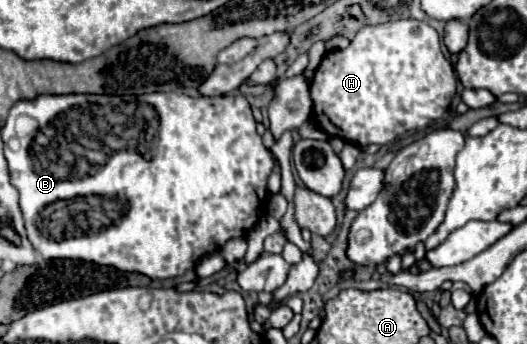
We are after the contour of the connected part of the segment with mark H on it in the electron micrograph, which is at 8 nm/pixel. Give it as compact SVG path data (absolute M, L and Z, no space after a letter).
M418 19L384 23L378 27L364 27L354 41L340 51L330 51L322 57L310 85L310 97L318 127L328 135L342 137L354 145L386 145L396 141L406 131L426 129L430 123L442 119L456 93L456 75L452 65L440 51L440 35Z

